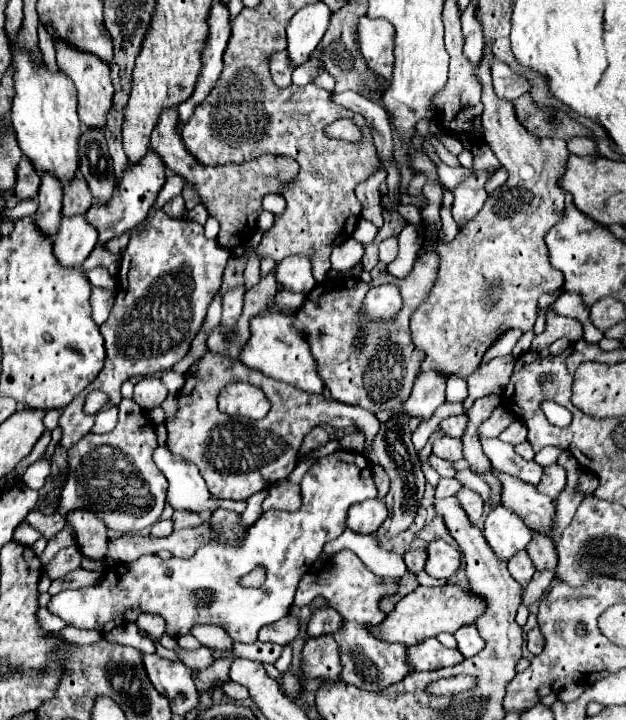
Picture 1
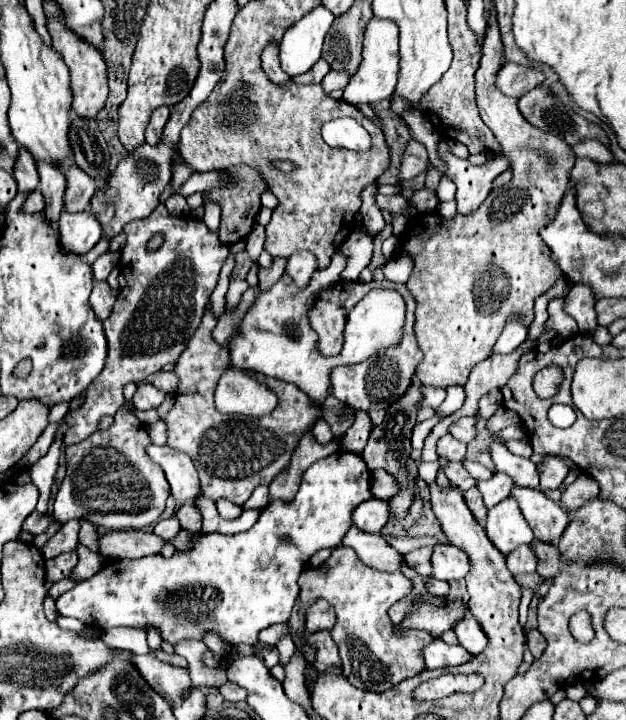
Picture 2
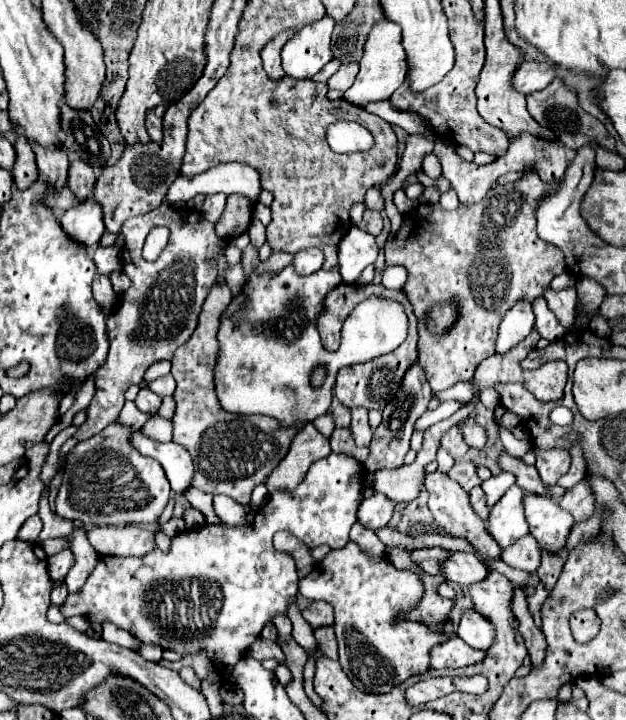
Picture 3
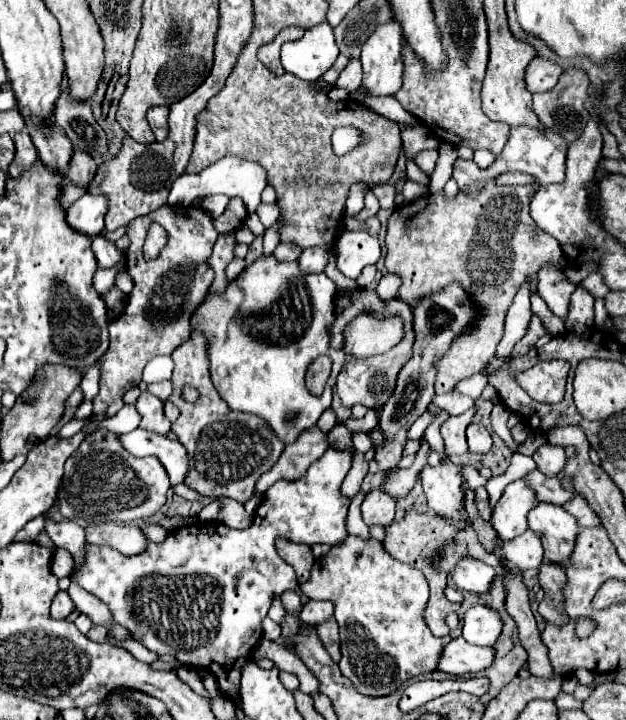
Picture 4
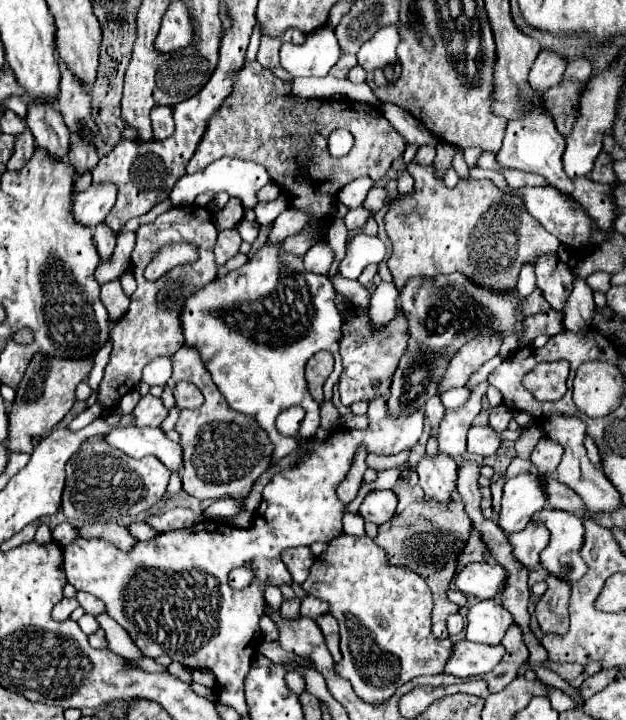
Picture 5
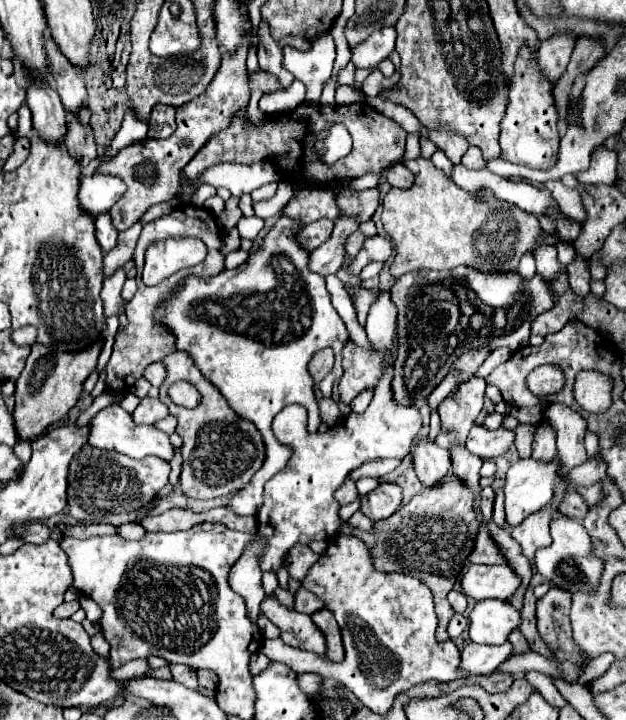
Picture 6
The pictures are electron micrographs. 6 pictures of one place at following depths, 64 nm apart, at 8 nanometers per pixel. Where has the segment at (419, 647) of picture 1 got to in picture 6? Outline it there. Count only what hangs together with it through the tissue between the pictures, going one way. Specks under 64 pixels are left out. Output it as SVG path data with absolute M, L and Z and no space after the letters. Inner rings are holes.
M470 642L462 648L460 668L468 670L472 674L490 674L504 660L508 660L510 654L512 654L512 644L510 642L506 642L502 646L488 646L488 644Z

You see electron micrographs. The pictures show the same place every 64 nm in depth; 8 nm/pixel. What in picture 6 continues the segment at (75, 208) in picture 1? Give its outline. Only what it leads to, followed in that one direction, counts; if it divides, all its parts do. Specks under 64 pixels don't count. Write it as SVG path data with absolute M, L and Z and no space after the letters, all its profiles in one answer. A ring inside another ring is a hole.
M70 116L66 122L66 128L68 128L68 132L62 136L62 144L68 148L70 156L82 160L84 164L94 160L98 154L96 154L92 126L82 122L80 116Z

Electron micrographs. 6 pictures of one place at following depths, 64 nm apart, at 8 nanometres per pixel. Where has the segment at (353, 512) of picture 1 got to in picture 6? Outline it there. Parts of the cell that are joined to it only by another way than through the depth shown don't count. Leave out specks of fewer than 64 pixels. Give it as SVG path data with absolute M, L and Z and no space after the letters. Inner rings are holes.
M392 482L378 484L370 494L360 496L360 510L372 520L384 520L392 516L402 504L402 488Z

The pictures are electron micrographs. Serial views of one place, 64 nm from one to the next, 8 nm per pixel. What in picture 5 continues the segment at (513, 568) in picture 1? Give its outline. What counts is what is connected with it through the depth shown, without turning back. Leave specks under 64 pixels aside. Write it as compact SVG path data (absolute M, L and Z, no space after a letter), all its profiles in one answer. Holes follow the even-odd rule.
M530 520L522 532L514 532L508 536L514 546L514 556L526 568L532 568L540 560L540 552L548 546L550 532L544 524Z

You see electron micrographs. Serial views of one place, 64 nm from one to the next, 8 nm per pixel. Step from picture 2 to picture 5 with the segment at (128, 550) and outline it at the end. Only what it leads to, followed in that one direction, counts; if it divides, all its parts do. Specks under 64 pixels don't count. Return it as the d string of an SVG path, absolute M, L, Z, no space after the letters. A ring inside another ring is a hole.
M108 522L108 524L84 524L84 526L78 526L76 528L78 536L80 538L104 538L104 540L110 540L114 546L118 546L120 550L128 550L132 548L132 544L136 544L136 540L128 534L128 530L120 524L114 524L114 522Z

